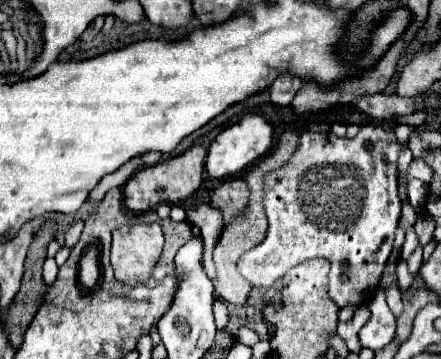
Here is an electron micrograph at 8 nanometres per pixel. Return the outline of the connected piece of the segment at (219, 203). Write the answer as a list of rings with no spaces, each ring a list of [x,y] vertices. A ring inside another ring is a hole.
[[[245,179],[223,181],[219,187],[211,189],[209,203],[221,211],[223,229],[225,229],[231,221],[235,221],[237,215],[245,213],[245,207],[249,203],[249,187]]]

